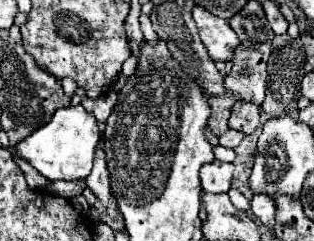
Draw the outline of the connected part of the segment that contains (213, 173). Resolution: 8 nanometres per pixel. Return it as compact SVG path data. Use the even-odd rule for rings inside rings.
M208 162L200 168L200 182L202 188L208 192L228 192L232 180L234 164L232 162Z

